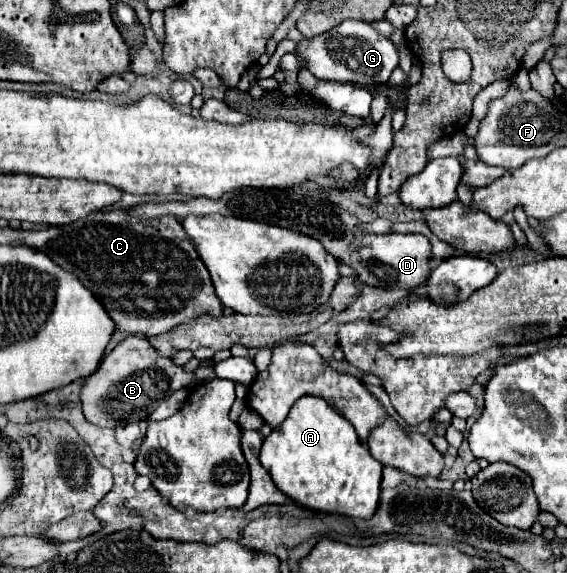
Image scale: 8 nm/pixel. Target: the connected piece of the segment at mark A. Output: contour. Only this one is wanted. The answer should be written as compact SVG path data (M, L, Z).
M301 396L281 426L263 440L259 460L271 474L275 486L305 508L371 518L381 494L381 462L359 442L351 422L317 396Z

